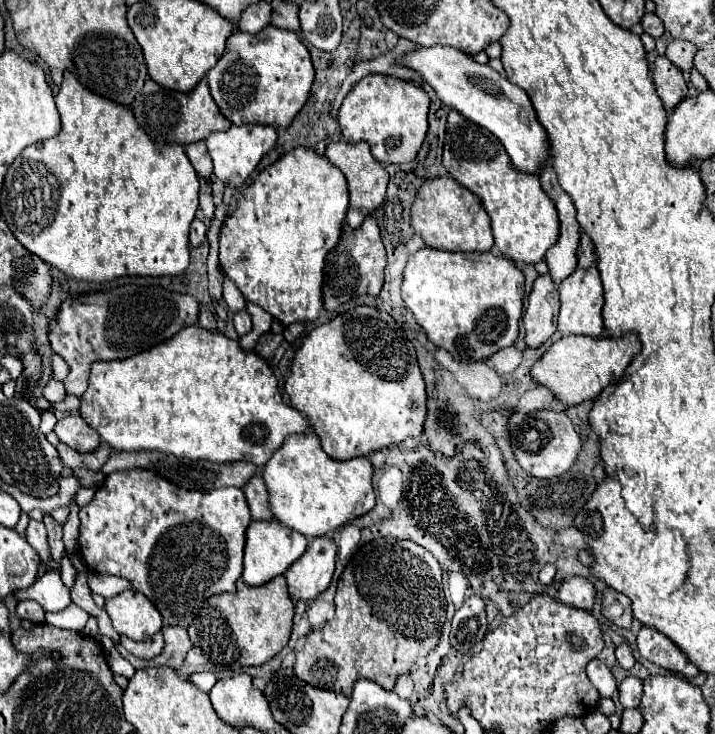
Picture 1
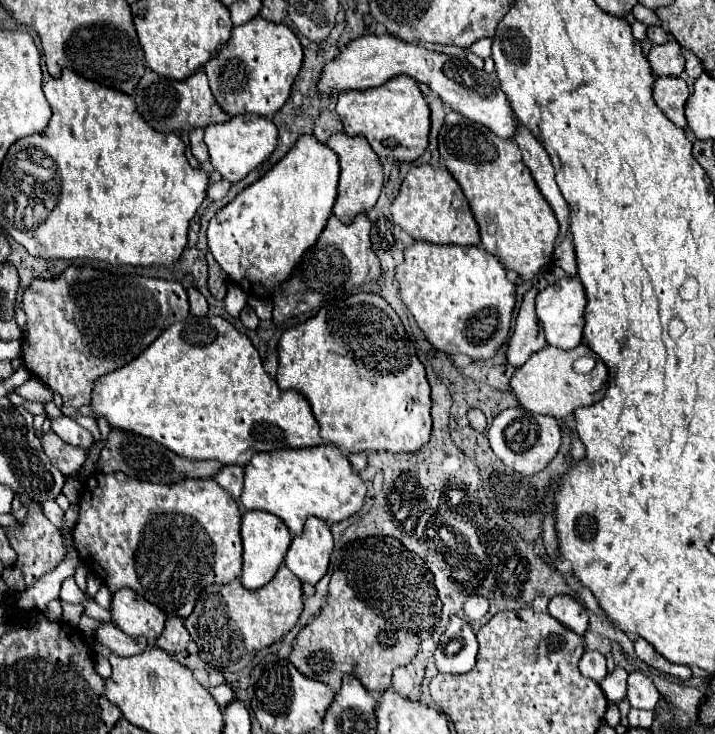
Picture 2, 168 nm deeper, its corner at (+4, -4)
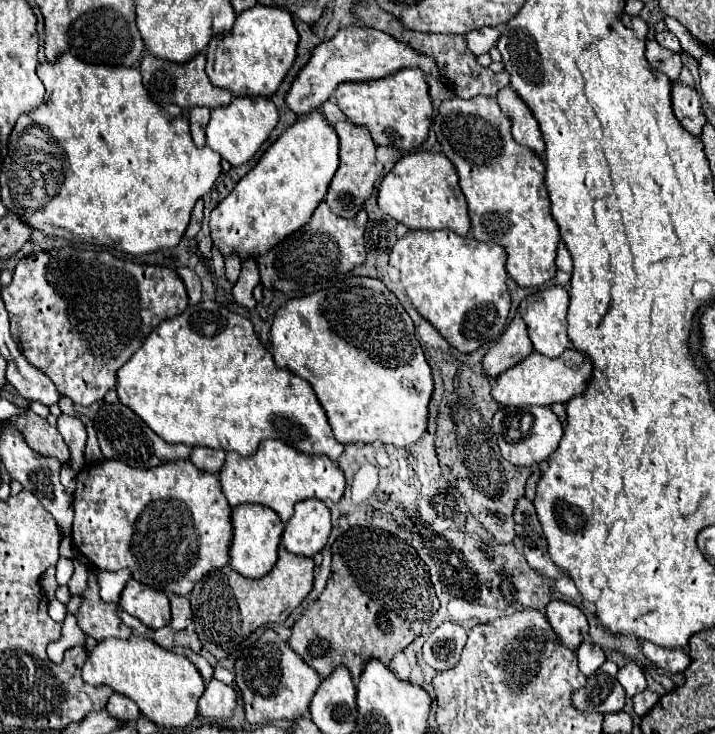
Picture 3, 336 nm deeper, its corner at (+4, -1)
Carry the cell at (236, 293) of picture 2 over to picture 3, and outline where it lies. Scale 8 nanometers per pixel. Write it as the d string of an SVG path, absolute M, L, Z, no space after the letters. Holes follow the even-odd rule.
M236 256L226 258L226 280L228 280L230 284L236 284L236 282L238 282L240 268L242 268L242 262L240 262Z

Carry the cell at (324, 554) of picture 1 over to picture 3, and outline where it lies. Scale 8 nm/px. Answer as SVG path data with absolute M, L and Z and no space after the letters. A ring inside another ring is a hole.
M302 500L294 510L282 534L282 546L296 556L314 556L322 552L332 530L330 510L320 500Z

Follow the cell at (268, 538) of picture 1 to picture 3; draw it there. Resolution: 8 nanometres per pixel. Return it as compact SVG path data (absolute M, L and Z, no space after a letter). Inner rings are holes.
M246 504L246 506L232 508L232 522L234 522L234 542L230 548L232 568L250 580L258 580L258 578L266 576L278 560L276 558L278 544L280 544L280 536L284 530L282 520L278 518L278 514L274 514L274 510L270 510L266 506Z

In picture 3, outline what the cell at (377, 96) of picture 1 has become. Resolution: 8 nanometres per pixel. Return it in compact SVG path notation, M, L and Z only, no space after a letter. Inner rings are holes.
M404 68L372 82L344 82L334 92L340 110L352 124L366 126L376 146L390 146L402 152L420 148L432 126L432 102L428 84L418 68Z

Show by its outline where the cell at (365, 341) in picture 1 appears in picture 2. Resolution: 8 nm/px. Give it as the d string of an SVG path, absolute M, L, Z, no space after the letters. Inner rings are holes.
M348 295L346 299L320 307L320 311L308 321L286 329L278 341L278 363L276 381L280 389L298 389L308 397L320 423L320 437L326 443L336 445L342 453L416 453L424 443L428 443L432 429L432 401L426 371L400 317L382 295Z

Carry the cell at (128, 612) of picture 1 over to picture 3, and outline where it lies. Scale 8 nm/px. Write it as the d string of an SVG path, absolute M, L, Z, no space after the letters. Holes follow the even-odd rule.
M128 580L122 594L120 604L122 610L138 618L148 628L164 628L170 622L170 600L164 592L156 592L146 584L136 580Z

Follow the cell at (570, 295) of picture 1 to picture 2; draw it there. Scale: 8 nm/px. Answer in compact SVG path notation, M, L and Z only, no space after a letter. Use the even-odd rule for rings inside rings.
M566 277L556 285L548 285L536 295L536 315L544 329L546 343L558 349L574 349L582 341L582 313L586 307L586 295L582 295L582 283L576 277Z

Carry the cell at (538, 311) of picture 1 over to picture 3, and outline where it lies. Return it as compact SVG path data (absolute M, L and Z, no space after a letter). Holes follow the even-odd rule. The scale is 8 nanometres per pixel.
M520 314L514 316L510 326L502 332L500 340L488 350L488 354L482 360L482 366L488 376L498 376L506 372L508 368L516 366L524 358L528 358L534 352L534 344L530 342L526 322L522 322Z

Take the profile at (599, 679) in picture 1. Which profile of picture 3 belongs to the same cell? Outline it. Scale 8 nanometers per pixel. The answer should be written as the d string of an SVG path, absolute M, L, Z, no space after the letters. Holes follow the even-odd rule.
M584 640L584 642L578 646L576 654L578 654L580 670L582 670L582 674L584 674L584 676L594 674L594 670L598 670L598 668L602 666L602 662L606 660L606 658L604 658L602 648L600 648L598 644L590 642L590 640Z

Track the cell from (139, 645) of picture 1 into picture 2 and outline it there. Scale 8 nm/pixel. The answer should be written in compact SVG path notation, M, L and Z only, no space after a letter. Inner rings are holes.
M112 621L100 623L94 635L104 647L108 647L114 655L120 655L120 657L132 657L136 653L142 653L148 645L144 637L130 637L122 629L118 629Z

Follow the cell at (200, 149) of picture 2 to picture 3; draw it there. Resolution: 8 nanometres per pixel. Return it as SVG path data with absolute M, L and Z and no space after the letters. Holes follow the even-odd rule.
M192 108L188 112L188 120L190 120L190 134L192 140L198 148L202 148L206 144L206 136L204 130L208 126L208 118L210 118L210 110L208 108Z

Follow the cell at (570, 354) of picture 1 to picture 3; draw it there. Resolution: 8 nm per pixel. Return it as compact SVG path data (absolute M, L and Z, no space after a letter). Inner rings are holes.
M568 348L558 358L546 358L544 354L532 352L524 362L518 362L516 366L502 372L502 376L496 378L492 386L492 398L502 406L552 406L554 402L570 402L570 398L582 396L586 392L588 380L592 378L592 362L586 362L586 356L576 350ZM564 360L578 360L584 366L574 370L564 366Z

